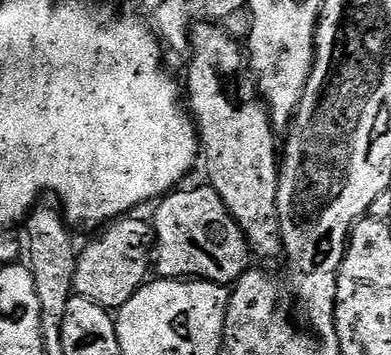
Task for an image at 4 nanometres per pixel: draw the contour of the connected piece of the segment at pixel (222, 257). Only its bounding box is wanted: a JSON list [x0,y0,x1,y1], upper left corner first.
[151,185,251,285]

